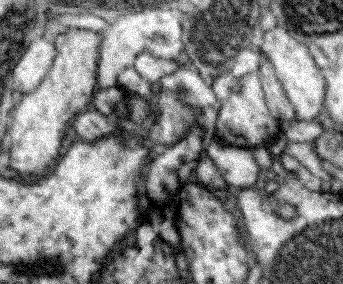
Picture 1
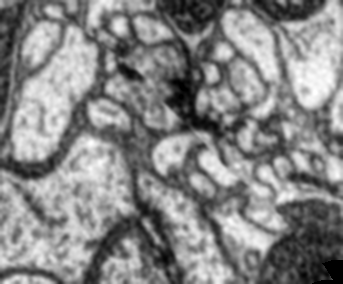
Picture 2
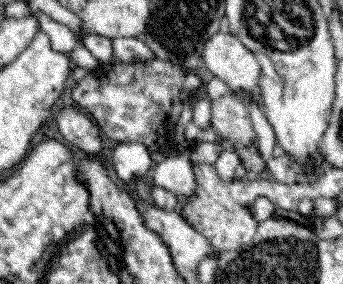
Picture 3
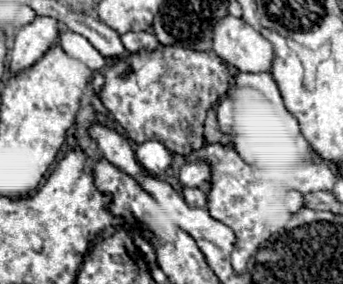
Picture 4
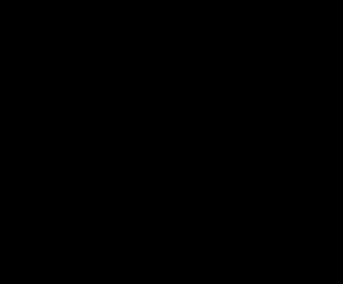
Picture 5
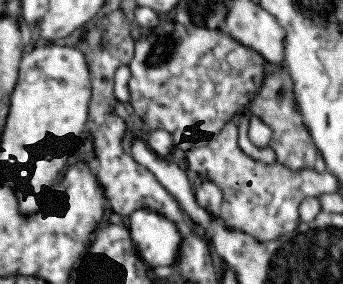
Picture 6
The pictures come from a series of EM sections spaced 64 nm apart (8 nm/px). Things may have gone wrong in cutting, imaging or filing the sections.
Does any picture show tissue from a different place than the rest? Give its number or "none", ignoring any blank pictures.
none

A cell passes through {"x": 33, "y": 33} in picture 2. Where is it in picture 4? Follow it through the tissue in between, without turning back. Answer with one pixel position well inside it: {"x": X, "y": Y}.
{"x": 32, "y": 41}

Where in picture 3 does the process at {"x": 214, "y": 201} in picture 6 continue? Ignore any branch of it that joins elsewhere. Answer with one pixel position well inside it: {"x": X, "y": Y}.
{"x": 166, "y": 200}

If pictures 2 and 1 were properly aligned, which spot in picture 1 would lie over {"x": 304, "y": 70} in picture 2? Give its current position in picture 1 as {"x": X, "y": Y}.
{"x": 336, "y": 85}

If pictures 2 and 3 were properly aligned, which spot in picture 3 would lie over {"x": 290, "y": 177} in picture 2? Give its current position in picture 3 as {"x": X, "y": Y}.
{"x": 268, "y": 214}

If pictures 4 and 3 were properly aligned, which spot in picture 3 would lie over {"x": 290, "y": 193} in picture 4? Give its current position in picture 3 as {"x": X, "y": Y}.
{"x": 263, "y": 206}

